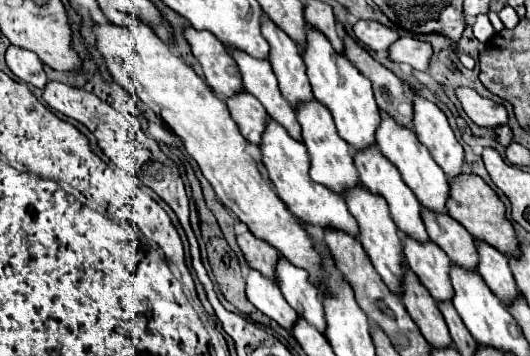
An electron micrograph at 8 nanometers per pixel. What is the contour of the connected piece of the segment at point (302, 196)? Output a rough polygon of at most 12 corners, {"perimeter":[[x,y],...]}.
{"perimeter":[[272,117],[262,163],[300,221],[358,233],[342,195],[308,175],[306,145]]}

